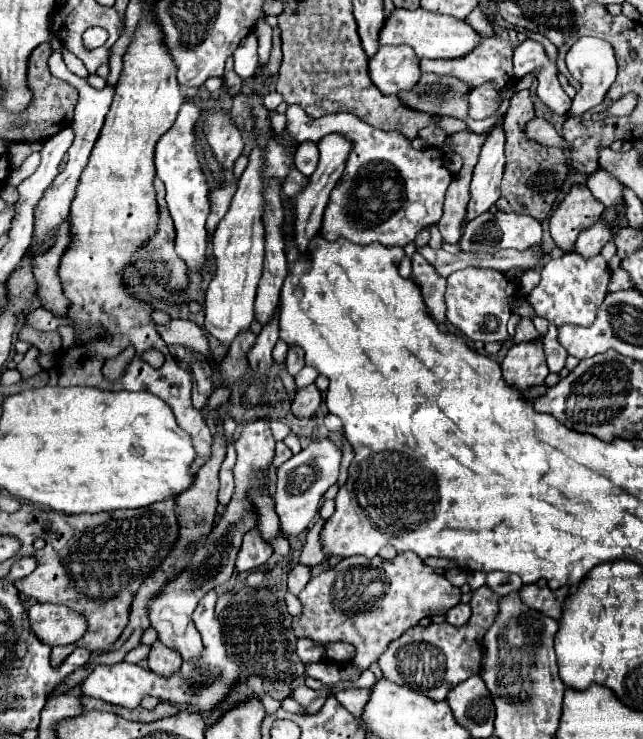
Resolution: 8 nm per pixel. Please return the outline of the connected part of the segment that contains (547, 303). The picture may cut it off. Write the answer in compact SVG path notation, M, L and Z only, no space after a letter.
M566 253L560 259L552 259L544 265L540 285L530 291L526 301L530 303L530 307L538 317L548 319L556 327L564 323L588 327L596 319L596 311L606 297L610 275L612 271L602 255L584 259L582 255Z

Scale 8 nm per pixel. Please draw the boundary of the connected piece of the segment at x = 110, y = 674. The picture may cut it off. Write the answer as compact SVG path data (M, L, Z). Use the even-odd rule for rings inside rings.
M210 591L196 607L194 611L194 623L196 629L202 635L204 641L204 651L200 655L198 661L188 663L184 661L180 671L170 675L170 677L162 677L150 669L144 669L140 665L132 665L132 663L116 663L116 665L108 665L108 667L96 667L96 671L92 671L92 675L82 683L82 691L86 697L98 697L106 703L112 705L120 705L124 709L136 709L140 707L140 701L150 695L156 697L160 701L168 701L168 703L184 703L196 711L214 711L232 691L232 685L240 683L240 667L228 657L226 647L222 643L222 631L220 631L220 623L214 617L214 607L216 607L216 591Z

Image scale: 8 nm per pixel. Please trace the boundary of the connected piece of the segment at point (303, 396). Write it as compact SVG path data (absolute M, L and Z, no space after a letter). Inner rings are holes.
M312 383L312 385L296 391L296 397L294 397L294 403L292 403L292 413L298 419L312 419L316 415L316 409L320 407L320 403L322 403L320 391Z

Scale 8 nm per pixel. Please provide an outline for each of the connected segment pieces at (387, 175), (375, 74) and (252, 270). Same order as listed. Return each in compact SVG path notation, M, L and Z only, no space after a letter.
M288 107L286 117L288 117L288 125L286 125L288 135L292 139L296 139L298 143L304 143L304 141L320 143L320 139L324 139L326 133L340 133L352 143L342 179L332 189L330 201L324 211L322 237L326 241L336 241L340 237L346 237L348 241L352 241L356 245L382 243L382 245L404 247L410 241L414 241L414 237L418 235L420 229L424 229L432 223L438 223L438 219L442 215L444 195L452 181L452 173L444 167L442 151L438 151L434 147L412 149L410 141L404 135L400 135L400 131L376 129L350 113L334 113L334 115L324 115L320 119L314 119L314 117L308 117L300 107Z
M384 45L370 59L370 79L384 95L410 91L420 81L420 59L408 45Z
M272 139L266 147L266 151L260 151L258 147L250 153L250 163L240 177L238 191L232 199L232 205L228 213L218 223L212 245L214 245L214 257L216 257L216 275L208 285L206 291L206 317L204 327L208 333L212 333L218 341L230 345L232 339L250 327L254 319L254 297L256 287L262 275L262 259L264 259L264 225L262 225L262 211L264 211L264 197L262 191L266 187L266 181L262 179L262 173L266 177L278 177L286 179L288 171L292 169L292 155L276 141Z

